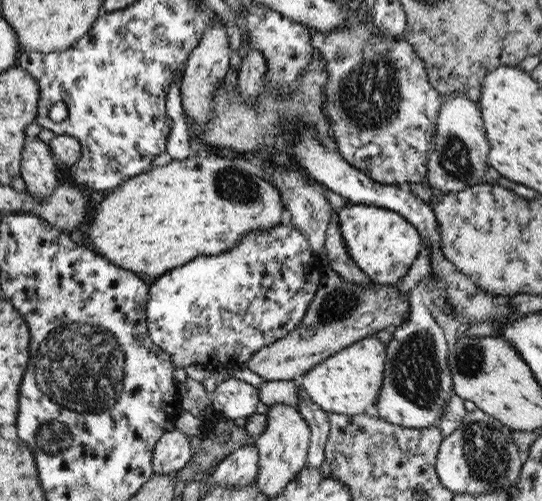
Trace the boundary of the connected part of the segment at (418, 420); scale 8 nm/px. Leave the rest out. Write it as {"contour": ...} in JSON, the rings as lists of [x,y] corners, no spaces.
{"contour":[[[417,284],[409,291],[409,320],[392,329],[393,338],[387,344],[385,360],[385,380],[376,402],[379,418],[405,428],[423,428],[438,424],[445,405],[449,403],[453,382],[449,370],[449,346],[443,334],[443,328],[437,324],[429,309],[422,301],[422,286]]]}

